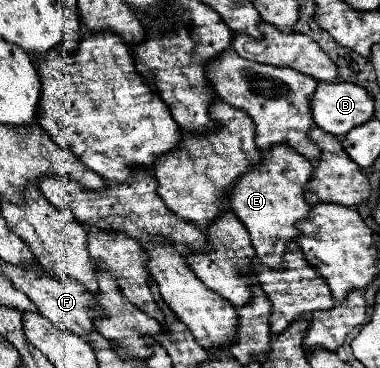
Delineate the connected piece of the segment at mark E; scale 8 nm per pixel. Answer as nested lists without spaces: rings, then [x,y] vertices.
[[[274,144],[268,152],[262,152],[262,164],[244,172],[236,184],[232,184],[232,192],[228,192],[230,208],[246,226],[252,248],[256,250],[256,258],[272,268],[282,266],[282,256],[286,252],[286,244],[298,238],[296,224],[306,218],[310,206],[304,200],[304,186],[312,176],[312,162],[300,156],[296,150],[286,144]]]

